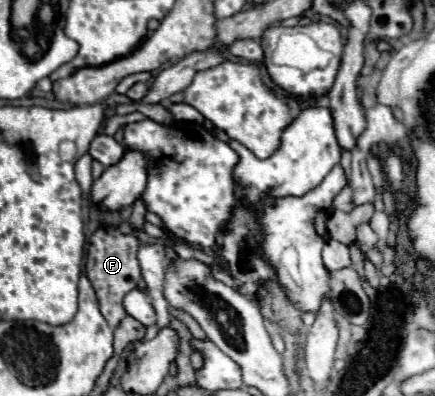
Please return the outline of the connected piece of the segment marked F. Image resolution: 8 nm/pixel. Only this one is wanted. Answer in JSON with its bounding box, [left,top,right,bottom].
[86,227,142,329]

